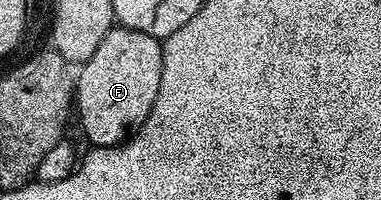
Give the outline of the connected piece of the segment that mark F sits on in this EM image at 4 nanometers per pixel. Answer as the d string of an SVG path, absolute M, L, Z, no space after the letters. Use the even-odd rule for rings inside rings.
M114 25L107 33L107 37L103 37L103 41L99 41L99 49L95 49L95 53L91 53L91 57L86 63L80 64L78 73L75 75L75 115L81 118L81 131L90 139L93 147L114 147L116 143L123 143L138 127L141 126L143 120L151 113L151 105L155 105L155 97L159 93L159 77L163 69L163 61L161 60L162 40L151 37L147 33L139 33L135 29L127 29L120 25Z

